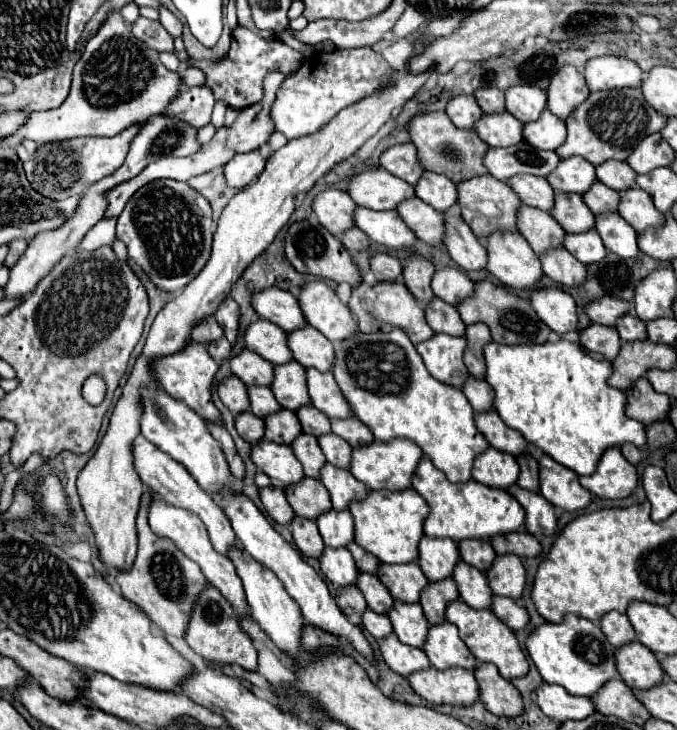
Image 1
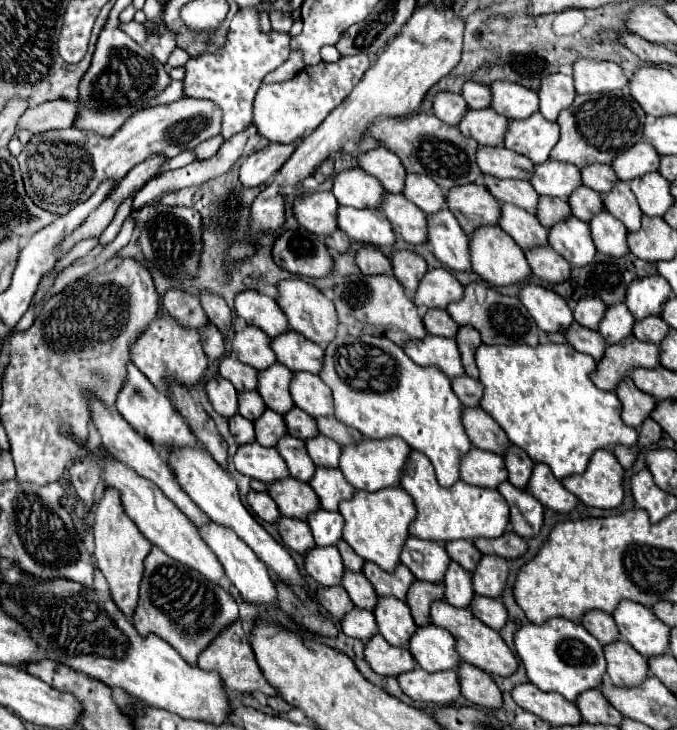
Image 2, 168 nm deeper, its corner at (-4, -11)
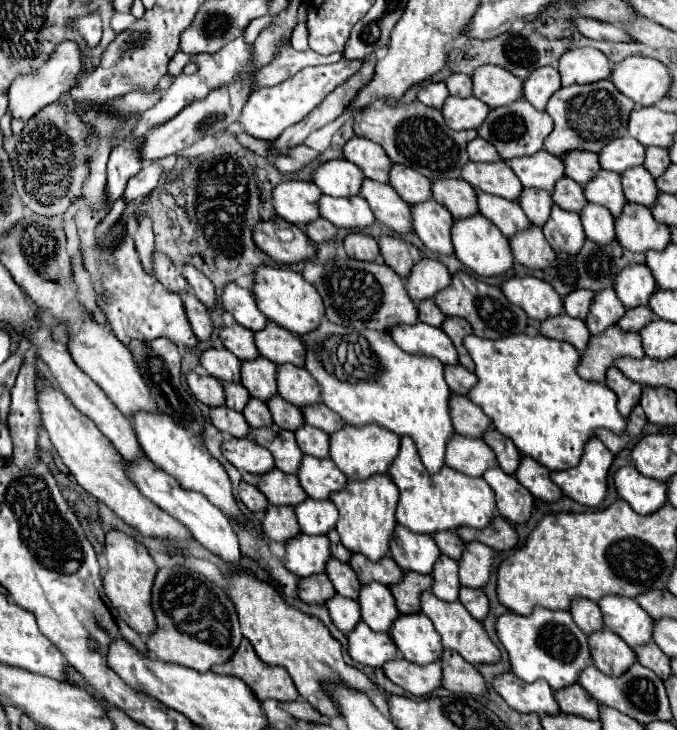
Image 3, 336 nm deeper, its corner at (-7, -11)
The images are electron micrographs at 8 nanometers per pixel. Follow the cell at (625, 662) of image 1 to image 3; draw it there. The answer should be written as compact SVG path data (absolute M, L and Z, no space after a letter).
M608 628L588 634L588 644L596 668L602 670L604 674L618 676L626 672L632 662L636 662L634 650L622 644L622 640L618 640L618 636L614 636L614 632L610 632Z

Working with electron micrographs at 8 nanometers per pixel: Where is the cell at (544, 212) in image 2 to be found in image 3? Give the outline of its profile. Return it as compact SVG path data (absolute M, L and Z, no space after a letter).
M522 188L518 200L520 208L524 210L524 214L528 216L528 220L536 226L544 226L548 216L550 216L550 208L552 208L552 200L550 200L550 192L546 190L538 190L538 188Z

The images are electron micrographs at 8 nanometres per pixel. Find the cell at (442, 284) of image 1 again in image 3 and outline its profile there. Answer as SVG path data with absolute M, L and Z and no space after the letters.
M422 258L412 266L410 276L406 278L406 290L412 302L418 304L420 300L434 298L434 294L444 290L450 280L452 276L442 262L434 258Z

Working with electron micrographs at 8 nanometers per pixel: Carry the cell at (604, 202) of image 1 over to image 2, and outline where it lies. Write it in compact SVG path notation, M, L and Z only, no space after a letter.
M583 186L583 188L577 188L571 198L569 198L569 204L571 204L571 212L575 218L583 220L583 222L589 222L595 214L603 212L605 206L603 206L603 200L601 200L601 194Z

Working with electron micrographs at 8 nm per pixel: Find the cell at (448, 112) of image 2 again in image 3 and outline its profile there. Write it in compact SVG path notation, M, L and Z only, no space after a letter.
M430 82L430 84L424 84L418 88L418 94L416 98L426 104L426 106L432 106L432 108L442 108L442 100L446 100L448 92L446 92L446 86L442 82Z

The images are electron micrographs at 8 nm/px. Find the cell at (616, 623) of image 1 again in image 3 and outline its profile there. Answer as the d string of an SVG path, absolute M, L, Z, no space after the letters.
M574 598L570 604L570 614L572 614L576 626L582 628L582 632L586 632L586 634L592 634L604 626L598 604L590 602L586 598Z

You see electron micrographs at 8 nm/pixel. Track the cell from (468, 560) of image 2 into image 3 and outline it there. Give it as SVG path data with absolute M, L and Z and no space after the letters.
M434 532L434 542L438 544L440 552L458 560L458 556L462 556L462 548L464 548L464 542L454 534L454 532Z

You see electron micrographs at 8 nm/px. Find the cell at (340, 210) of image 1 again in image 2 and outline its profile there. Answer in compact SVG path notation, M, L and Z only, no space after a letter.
M313 192L297 198L293 204L295 218L301 226L317 236L331 236L337 230L339 204L333 192Z

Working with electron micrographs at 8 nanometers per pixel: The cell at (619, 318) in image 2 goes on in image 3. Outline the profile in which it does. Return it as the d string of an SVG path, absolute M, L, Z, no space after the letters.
M612 288L596 292L592 298L590 312L586 316L586 326L588 326L590 334L604 332L608 326L616 324L618 316L622 316L622 312L626 312L626 308L618 300L618 296L614 296Z

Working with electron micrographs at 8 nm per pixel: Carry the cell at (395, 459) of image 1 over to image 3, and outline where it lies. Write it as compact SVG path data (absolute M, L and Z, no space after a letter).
M346 424L338 432L330 434L330 460L346 474L350 480L364 480L374 474L384 474L398 454L400 448L400 436L394 436L394 432L378 426L378 424L366 424L366 426L350 426Z

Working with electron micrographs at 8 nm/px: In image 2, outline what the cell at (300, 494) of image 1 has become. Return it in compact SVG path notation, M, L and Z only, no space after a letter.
M287 478L271 484L269 496L277 502L281 514L287 518L305 520L309 514L321 510L315 490L307 482L295 478Z

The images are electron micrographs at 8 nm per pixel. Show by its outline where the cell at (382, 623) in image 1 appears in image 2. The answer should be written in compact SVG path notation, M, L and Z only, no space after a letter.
M355 608L355 610L351 610L351 614L347 614L341 620L341 630L351 638L369 642L377 634L377 620L375 620L373 612Z

